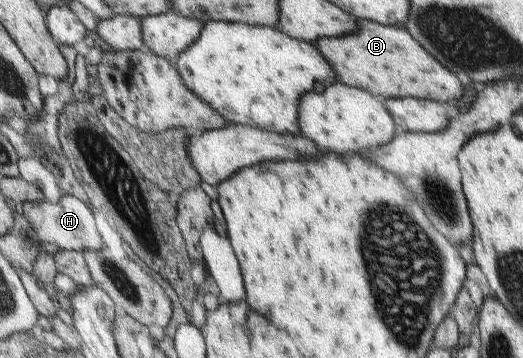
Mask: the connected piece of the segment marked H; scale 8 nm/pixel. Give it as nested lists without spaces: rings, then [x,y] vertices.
[[[63,195],[57,203],[49,202],[25,202],[23,212],[32,223],[38,238],[43,243],[56,245],[59,250],[75,250],[85,252],[87,250],[100,250],[105,246],[101,233],[95,229],[95,215],[83,201],[71,195]]]

